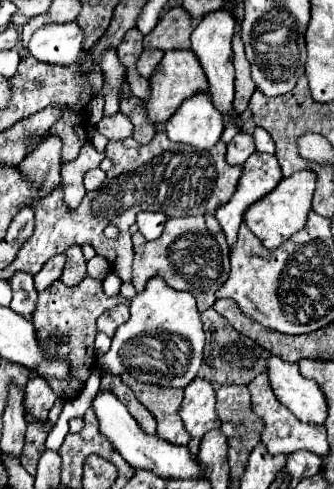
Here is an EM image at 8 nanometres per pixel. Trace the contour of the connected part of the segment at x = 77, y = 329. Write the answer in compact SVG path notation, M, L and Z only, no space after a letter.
M85 277L77 287L65 287L61 281L55 281L51 287L47 287L43 293L39 293L37 297L37 307L31 315L31 323L37 331L37 341L39 347L43 349L45 357L51 359L65 359L71 365L71 377L69 381L59 381L59 379L47 379L47 383L51 385L51 389L55 391L55 395L59 399L73 399L79 395L83 383L87 381L93 367L95 367L95 351L93 351L93 341L95 341L95 321L97 317L117 305L129 305L131 301L127 301L123 295L115 295L115 297L107 297L103 293L101 281L95 281L93 277Z

